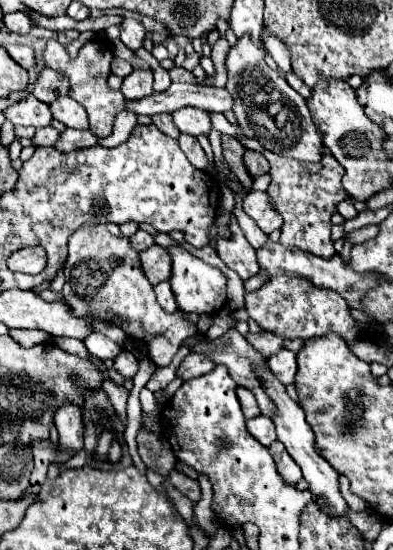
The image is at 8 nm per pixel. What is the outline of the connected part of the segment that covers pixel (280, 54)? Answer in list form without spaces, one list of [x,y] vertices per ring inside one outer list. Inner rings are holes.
[[[263,27],[263,33],[261,33],[261,39],[263,39],[263,45],[267,49],[267,53],[275,59],[275,63],[279,65],[279,69],[283,73],[289,73],[291,71],[291,53],[289,53],[289,47],[275,35],[269,33],[267,27]]]

